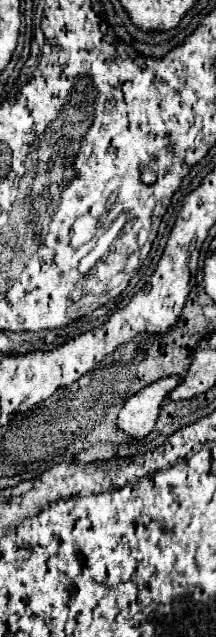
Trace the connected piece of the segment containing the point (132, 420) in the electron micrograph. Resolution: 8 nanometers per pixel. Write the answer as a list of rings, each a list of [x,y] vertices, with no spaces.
[[[178,375],[164,377],[164,379],[144,387],[140,393],[136,393],[136,397],[130,397],[124,403],[124,407],[120,409],[118,427],[136,439],[142,439],[148,433],[152,433],[168,393],[172,389],[176,389],[176,385],[180,381],[182,381],[182,377],[178,377]]]

